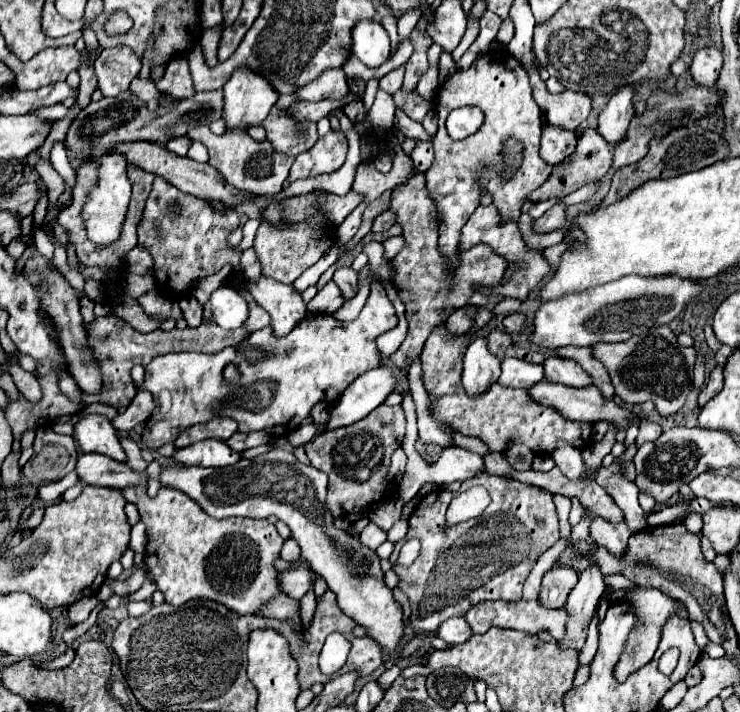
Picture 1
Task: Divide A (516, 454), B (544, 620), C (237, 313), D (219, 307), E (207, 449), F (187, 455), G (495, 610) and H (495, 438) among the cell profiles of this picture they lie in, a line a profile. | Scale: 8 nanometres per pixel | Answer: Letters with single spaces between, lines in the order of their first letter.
A
B G
C D
E F
H

